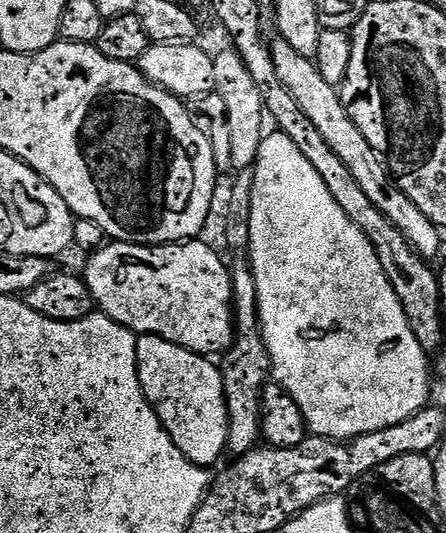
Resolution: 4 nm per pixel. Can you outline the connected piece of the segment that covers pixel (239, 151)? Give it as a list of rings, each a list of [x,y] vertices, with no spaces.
[[[235,49],[223,51],[220,55],[216,54],[214,60],[213,87],[218,94],[222,95],[229,117],[229,153],[231,154],[232,168],[236,172],[254,168],[255,158],[259,156],[265,134],[265,128],[263,128],[265,108],[261,91],[254,84],[245,61]]]

